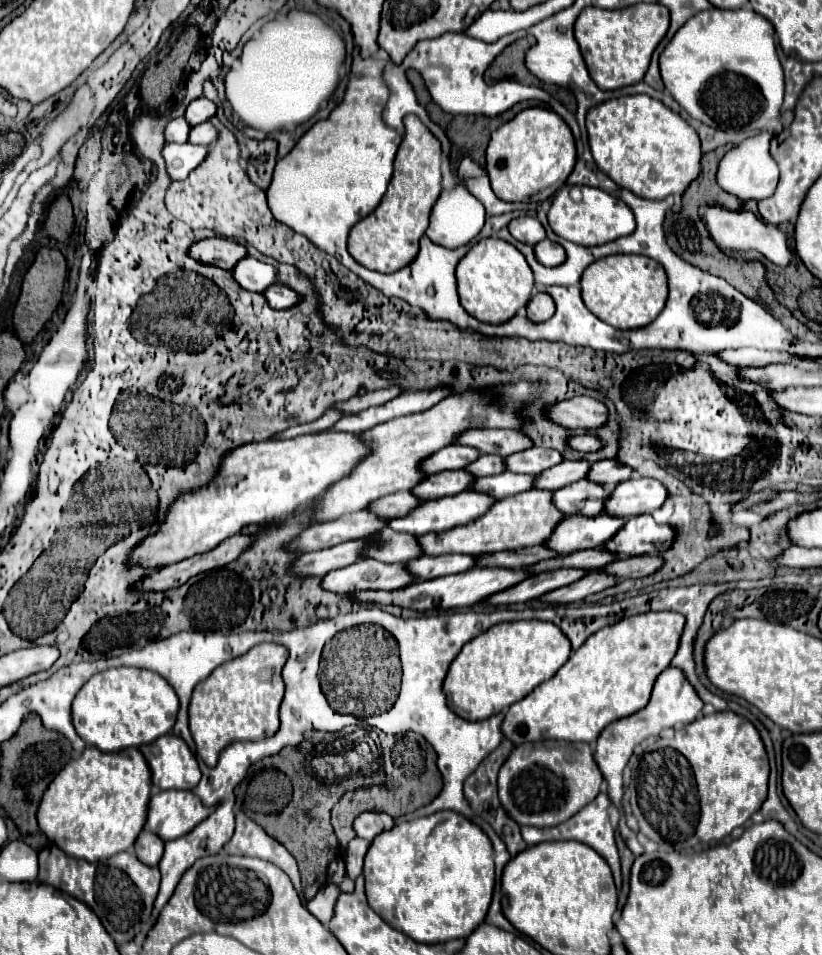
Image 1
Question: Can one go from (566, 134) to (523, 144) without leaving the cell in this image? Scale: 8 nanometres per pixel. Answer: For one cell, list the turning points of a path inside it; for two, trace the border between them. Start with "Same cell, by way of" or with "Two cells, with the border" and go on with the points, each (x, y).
Same cell, by way of (550, 140), (531, 145)

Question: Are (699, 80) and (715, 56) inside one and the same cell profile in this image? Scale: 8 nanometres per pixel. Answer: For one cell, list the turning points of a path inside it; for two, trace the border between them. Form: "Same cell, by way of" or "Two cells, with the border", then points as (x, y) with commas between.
Same cell, by way of (708, 68)

